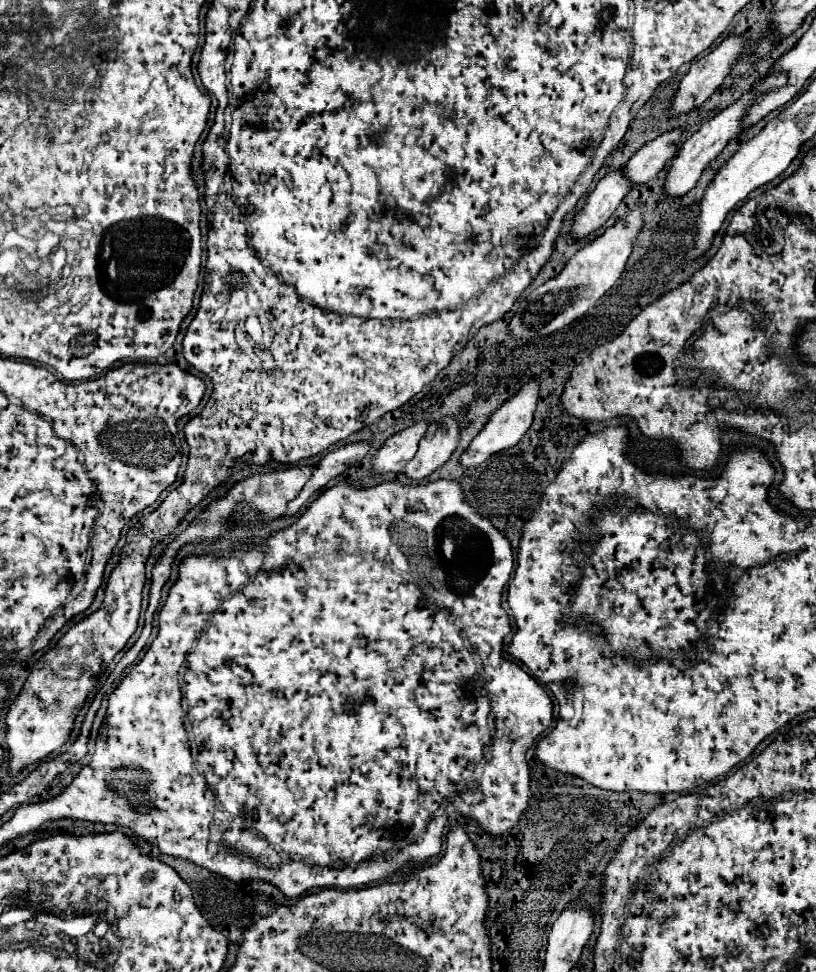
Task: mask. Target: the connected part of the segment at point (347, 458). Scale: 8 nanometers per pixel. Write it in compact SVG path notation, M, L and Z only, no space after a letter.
M356 441L350 445L344 445L336 451L330 451L328 455L322 457L322 461L316 465L310 481L304 485L304 489L300 491L300 495L290 501L286 515L294 515L298 513L298 509L320 489L324 489L332 479L336 479L338 475L342 475L348 467L352 467L354 463L358 463L360 459L364 459L370 453L370 443L366 441Z

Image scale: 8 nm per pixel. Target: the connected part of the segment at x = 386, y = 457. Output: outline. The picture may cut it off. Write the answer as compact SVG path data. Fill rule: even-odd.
M420 421L390 437L372 459L374 473L400 473L404 465L416 455L418 443L426 433L426 429L428 421Z

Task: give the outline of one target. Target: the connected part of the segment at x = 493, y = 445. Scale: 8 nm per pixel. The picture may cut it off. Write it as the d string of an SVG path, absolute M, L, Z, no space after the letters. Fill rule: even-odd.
M528 379L520 389L518 393L514 393L508 401L502 403L502 407L498 407L490 419L486 421L486 425L482 427L482 431L472 439L470 447L462 453L460 461L464 467L474 467L474 465L480 465L484 463L490 455L502 451L502 449L510 449L514 447L522 437L524 433L528 431L528 427L532 425L532 415L536 411L536 401L538 401L538 387L540 387L540 381L538 379Z

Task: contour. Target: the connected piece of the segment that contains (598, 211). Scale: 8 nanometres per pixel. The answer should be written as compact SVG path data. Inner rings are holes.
M624 167L612 173L606 173L598 181L592 195L588 197L588 203L584 205L584 209L574 217L572 235L576 239L588 237L598 227L602 227L630 189L632 189L632 183L628 183L628 177L624 175Z

